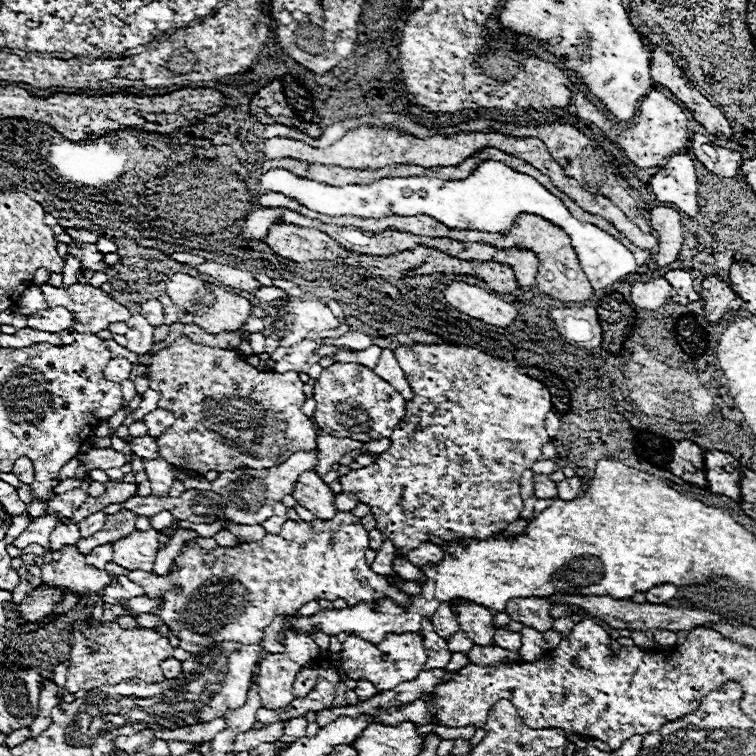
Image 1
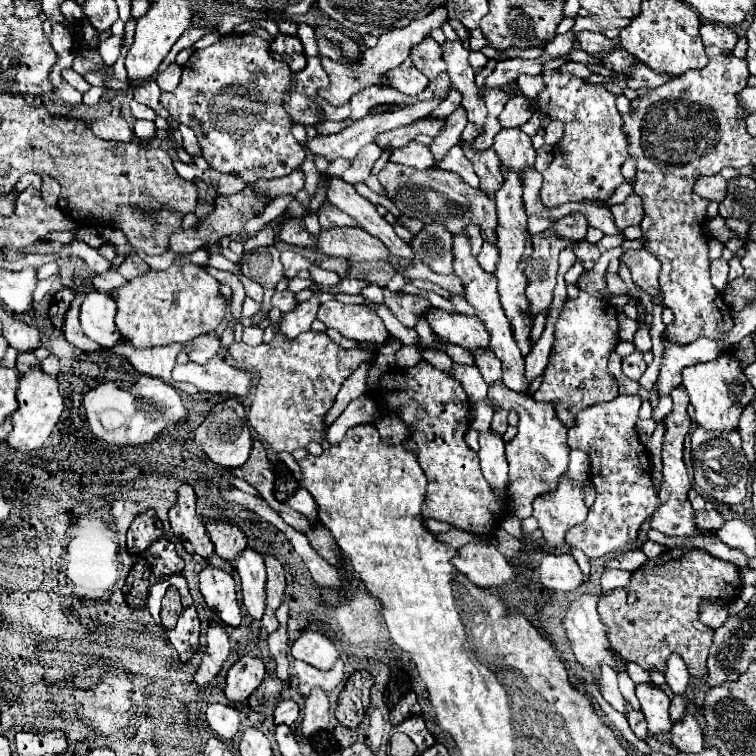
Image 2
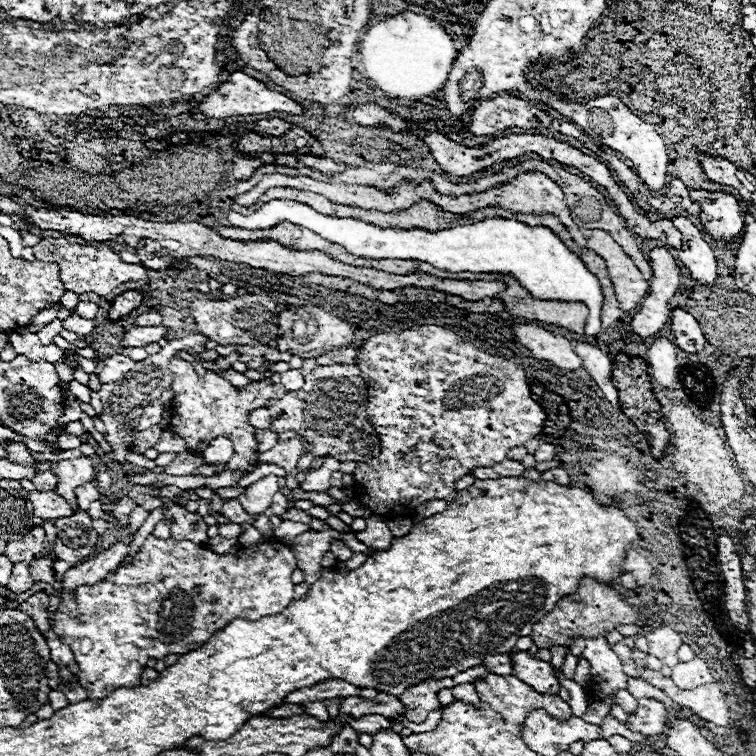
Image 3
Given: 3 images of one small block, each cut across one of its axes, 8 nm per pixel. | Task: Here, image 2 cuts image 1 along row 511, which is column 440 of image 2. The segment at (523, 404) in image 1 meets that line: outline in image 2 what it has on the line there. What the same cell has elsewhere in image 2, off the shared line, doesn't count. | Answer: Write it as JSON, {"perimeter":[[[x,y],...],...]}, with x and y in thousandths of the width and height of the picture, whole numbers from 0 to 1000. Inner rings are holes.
{"perimeter":[[[558,476],[548,487],[516,487],[503,495],[500,511],[489,516],[500,540],[526,550],[542,569],[532,585],[537,595],[550,598],[553,611],[566,632],[558,685],[593,690],[601,698],[624,706],[648,706],[669,683],[635,624],[632,601],[622,598],[614,574],[622,566],[622,529],[611,508]]]}

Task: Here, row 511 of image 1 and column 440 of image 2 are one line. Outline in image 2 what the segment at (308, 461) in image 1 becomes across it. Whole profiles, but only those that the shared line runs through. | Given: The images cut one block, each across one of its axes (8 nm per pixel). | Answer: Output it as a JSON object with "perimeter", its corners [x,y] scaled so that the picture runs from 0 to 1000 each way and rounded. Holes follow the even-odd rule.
{"perimeter":[[[582,296],[561,299],[540,325],[548,333],[548,344],[529,344],[529,354],[542,354],[548,347],[561,347],[569,357],[579,362],[601,362],[601,333],[598,310]]]}

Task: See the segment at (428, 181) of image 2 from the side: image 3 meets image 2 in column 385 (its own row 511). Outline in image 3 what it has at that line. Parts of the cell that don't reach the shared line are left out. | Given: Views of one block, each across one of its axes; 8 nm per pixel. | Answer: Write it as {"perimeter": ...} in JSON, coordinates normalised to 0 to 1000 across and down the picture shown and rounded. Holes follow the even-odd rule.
{"perimeter":[[[228,669],[217,677],[217,690],[225,696],[228,712],[251,714],[251,717],[272,717],[275,693],[259,677],[249,677],[241,669]]]}

